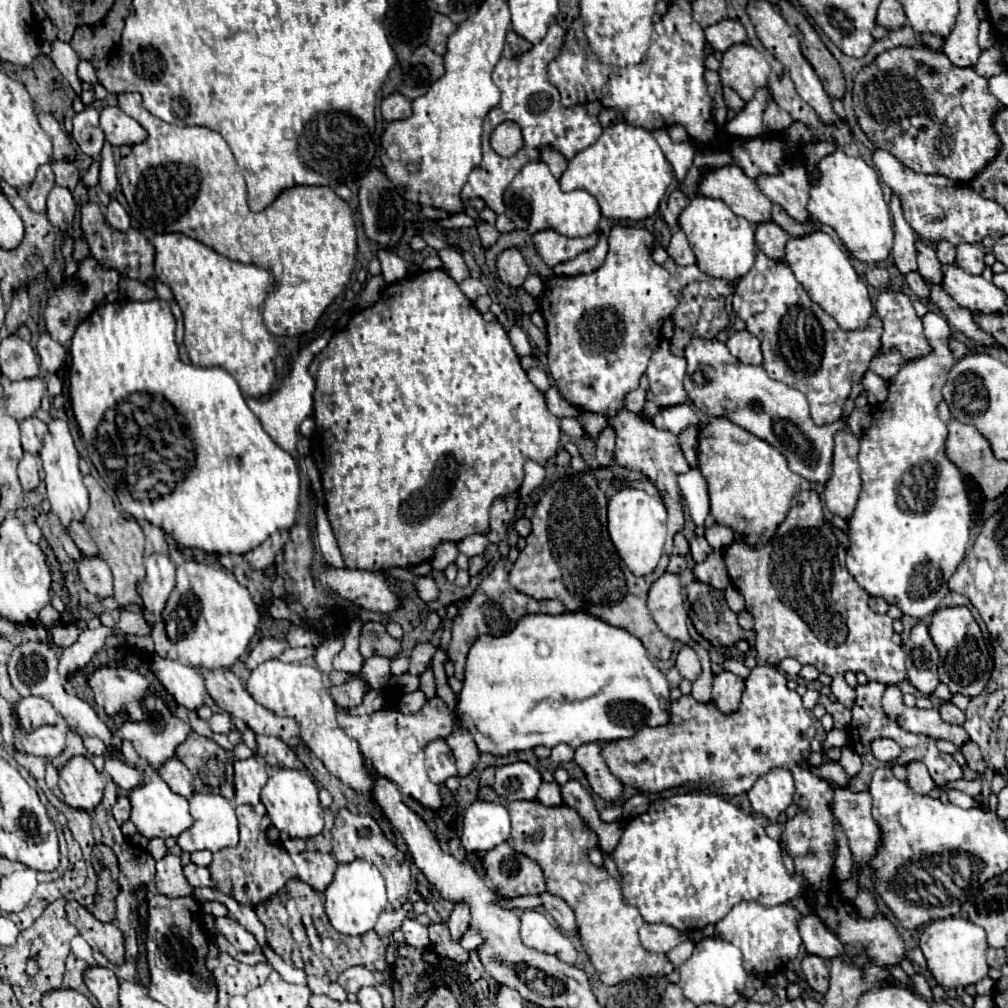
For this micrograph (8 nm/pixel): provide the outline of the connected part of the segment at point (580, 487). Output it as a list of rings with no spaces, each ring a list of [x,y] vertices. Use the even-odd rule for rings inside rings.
[[[582,472],[582,474],[572,474],[572,476],[562,478],[536,504],[536,510],[532,516],[532,532],[526,538],[526,548],[520,552],[518,560],[512,566],[510,584],[516,590],[530,594],[538,600],[558,598],[572,612],[574,610],[586,610],[586,612],[610,622],[612,626],[624,628],[630,634],[634,634],[646,646],[650,656],[654,656],[658,660],[668,660],[672,656],[674,642],[660,632],[660,628],[656,626],[656,622],[652,620],[652,616],[646,608],[648,588],[652,586],[652,582],[656,578],[660,578],[666,572],[666,566],[668,566],[666,560],[668,558],[670,556],[662,554],[662,560],[656,566],[656,570],[652,574],[644,576],[644,580],[640,580],[640,584],[630,584],[630,588],[628,588],[626,570],[622,570],[622,560],[612,550],[612,542],[610,542],[608,530],[606,530],[606,498],[604,498],[604,492],[598,488],[596,480],[588,472]]]

